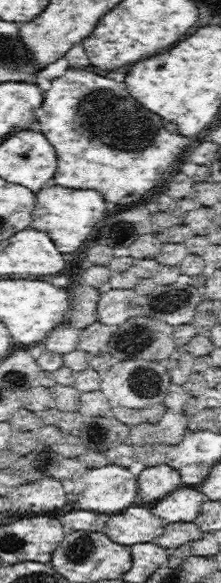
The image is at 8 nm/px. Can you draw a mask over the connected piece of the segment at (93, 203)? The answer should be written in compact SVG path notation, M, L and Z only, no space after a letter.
M46 187L36 195L36 209L32 229L48 233L60 253L76 251L84 241L84 237L94 229L106 213L104 197L94 189L62 189L62 187Z

